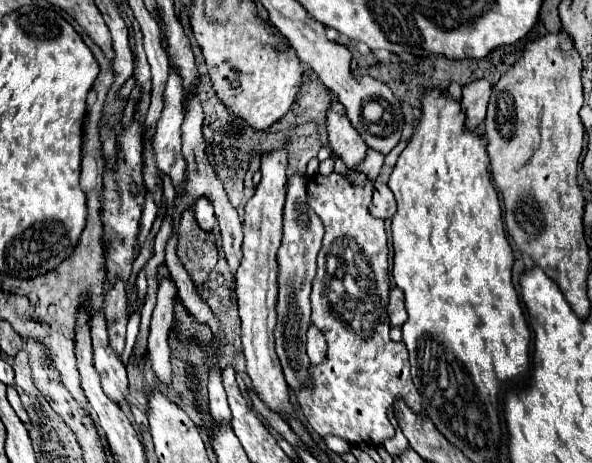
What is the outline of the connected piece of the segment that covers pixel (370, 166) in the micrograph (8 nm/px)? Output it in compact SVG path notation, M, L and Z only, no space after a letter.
M368 149L368 155L366 155L364 163L358 167L358 171L364 171L369 179L375 181L380 169L382 169L382 161L384 161L384 155Z

